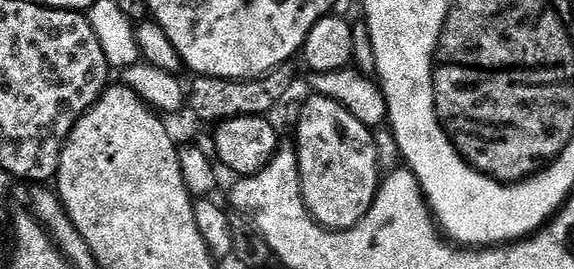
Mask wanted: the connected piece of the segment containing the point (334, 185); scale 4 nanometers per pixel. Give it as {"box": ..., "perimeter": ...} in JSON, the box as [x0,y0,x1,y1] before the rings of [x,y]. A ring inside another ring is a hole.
{"box":[294,94,382,232],"perimeter":[[[317,94],[309,95],[308,101],[303,101],[296,124],[296,145],[294,151],[298,158],[298,170],[300,171],[300,185],[302,186],[302,198],[306,210],[317,224],[333,232],[345,232],[348,228],[358,226],[362,218],[372,208],[382,183],[382,171],[380,172],[380,152],[376,149],[376,140],[373,129],[358,120],[345,106],[328,97]]]}

